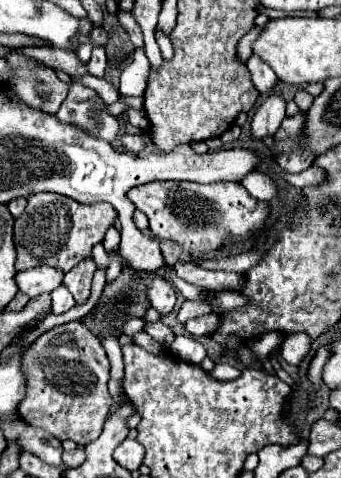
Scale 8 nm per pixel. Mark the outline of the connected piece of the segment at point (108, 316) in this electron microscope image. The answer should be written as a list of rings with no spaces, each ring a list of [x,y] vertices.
[[[129,267],[121,269],[121,273],[119,273],[119,277],[117,277],[115,281],[105,283],[105,289],[103,289],[101,299],[97,301],[97,305],[95,305],[85,317],[81,317],[79,321],[81,321],[91,333],[95,333],[99,339],[109,337],[109,335],[113,335],[113,337],[119,339],[119,337],[123,335],[123,333],[121,333],[121,327],[123,327],[129,319],[135,319],[135,317],[137,317],[137,319],[143,319],[145,313],[147,313],[147,309],[151,307],[151,301],[149,301],[149,297],[147,297],[149,287],[147,287],[147,283],[145,283],[145,281],[147,281],[145,275],[165,279],[167,269],[165,269],[165,267],[161,267],[161,269],[157,269],[157,271],[135,271],[135,269],[129,269]]]

